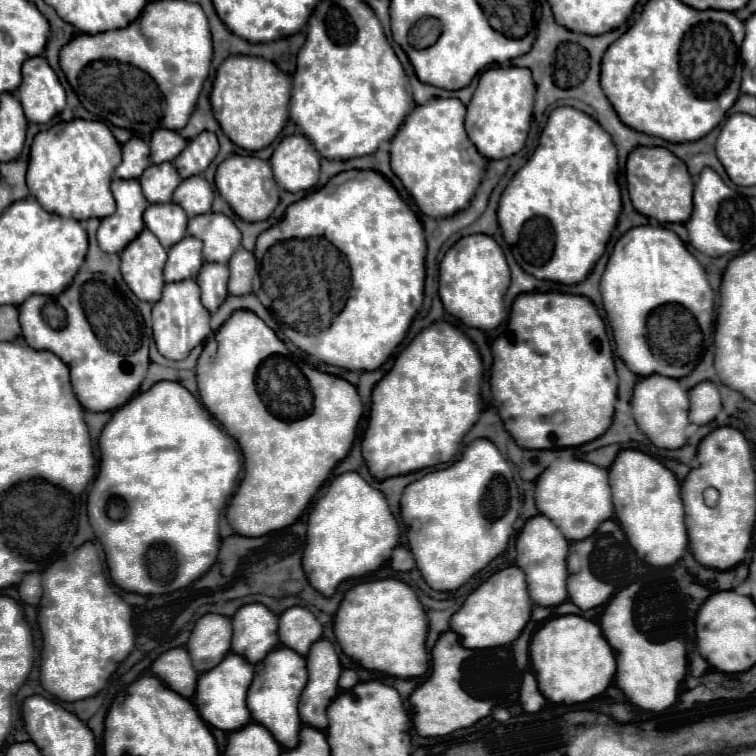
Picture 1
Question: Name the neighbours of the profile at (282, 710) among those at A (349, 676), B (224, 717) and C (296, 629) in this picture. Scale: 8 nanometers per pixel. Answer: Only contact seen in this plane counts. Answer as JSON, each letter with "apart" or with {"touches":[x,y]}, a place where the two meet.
{"A":"apart","B":{"touches":[247,694]},"C":{"touches":[293,650]}}

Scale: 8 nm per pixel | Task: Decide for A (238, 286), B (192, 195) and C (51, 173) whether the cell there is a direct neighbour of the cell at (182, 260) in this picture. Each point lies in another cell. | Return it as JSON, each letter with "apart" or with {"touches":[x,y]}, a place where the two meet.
{"A":"apart","B":"apart","C":"apart"}

